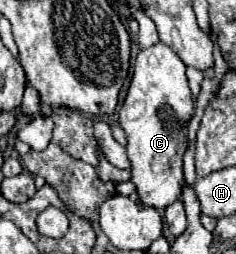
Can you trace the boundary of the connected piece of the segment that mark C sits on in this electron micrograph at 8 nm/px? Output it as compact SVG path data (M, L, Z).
M156 43L152 47L146 47L138 53L134 63L134 77L128 87L128 95L124 99L124 105L120 109L120 125L128 135L128 157L132 163L132 183L138 189L140 201L144 205L152 205L156 209L166 209L174 199L180 197L180 183L184 181L182 175L182 155L188 147L188 131L186 121L194 115L194 103L192 93L186 79L186 65L182 59L166 45Z

